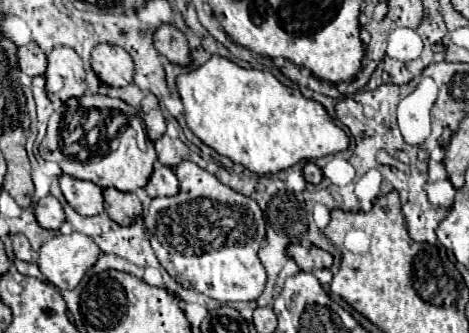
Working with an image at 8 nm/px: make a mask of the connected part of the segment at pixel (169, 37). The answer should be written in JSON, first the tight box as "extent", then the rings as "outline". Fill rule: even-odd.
{"extent":[153,24,189,66],"outline":[[[161,24],[153,34],[153,44],[169,62],[187,66],[189,64],[189,46],[183,32],[171,24]]]}

